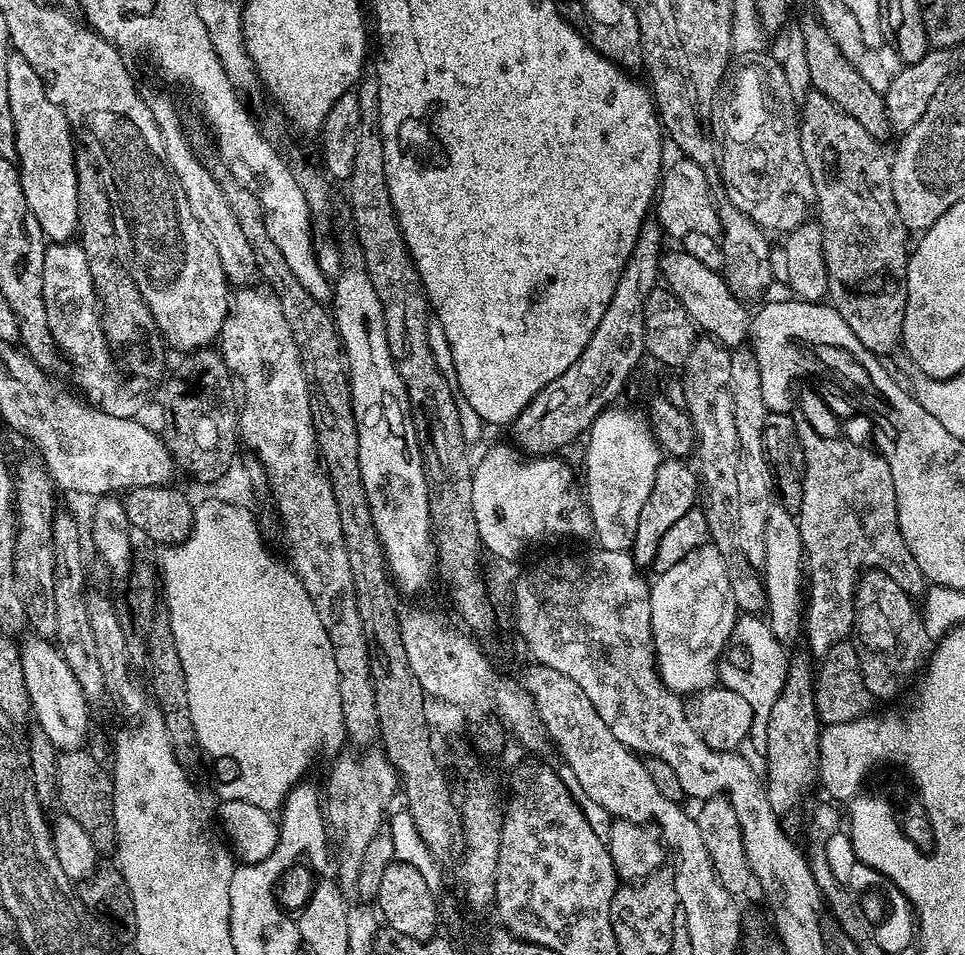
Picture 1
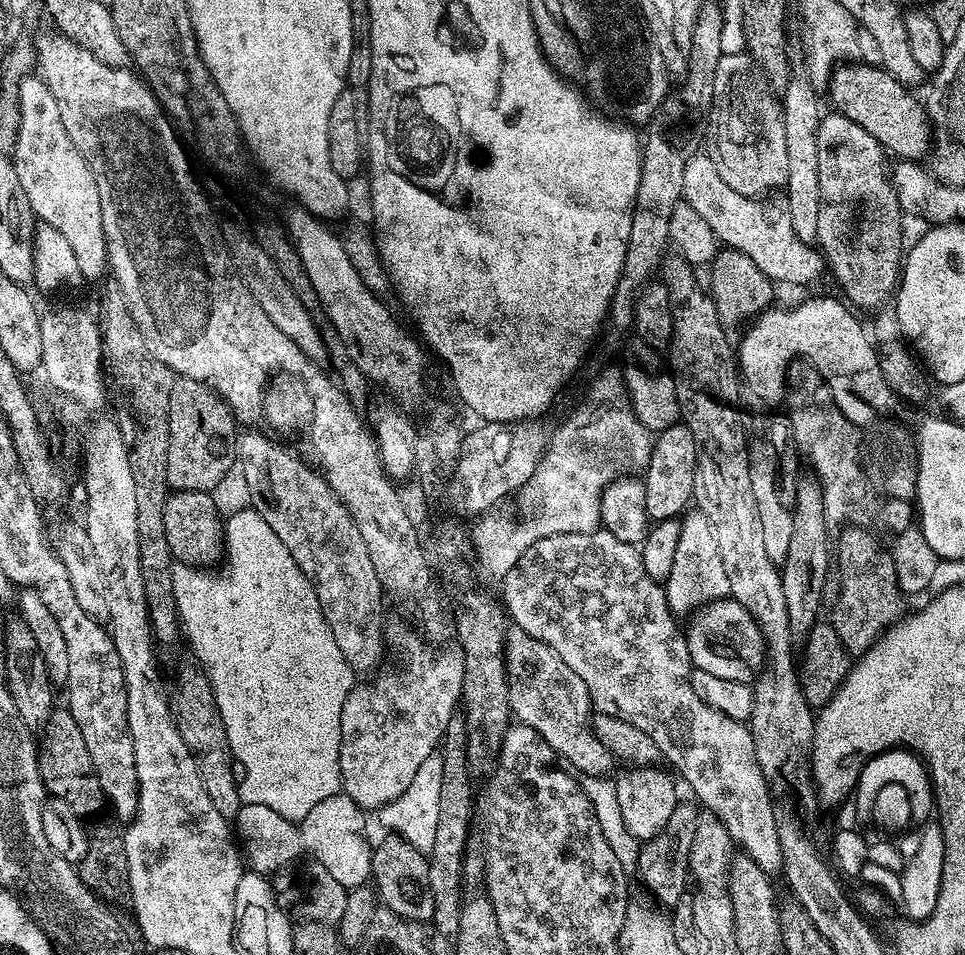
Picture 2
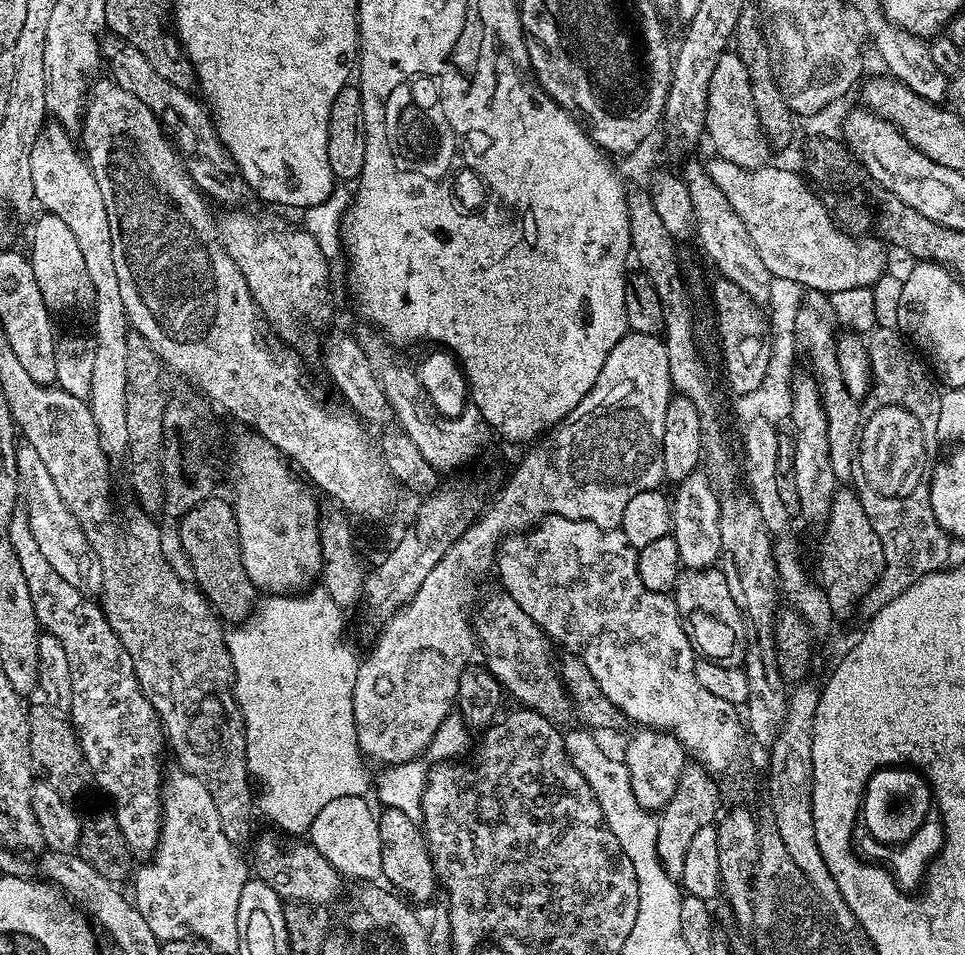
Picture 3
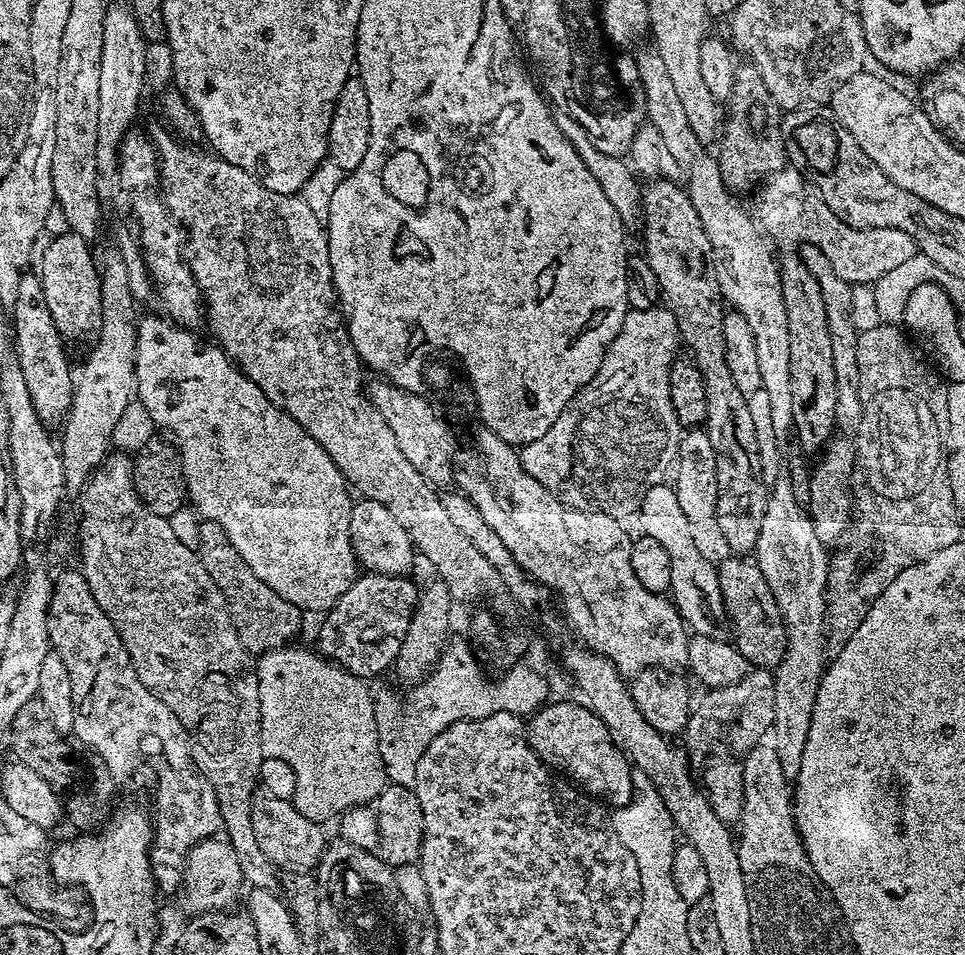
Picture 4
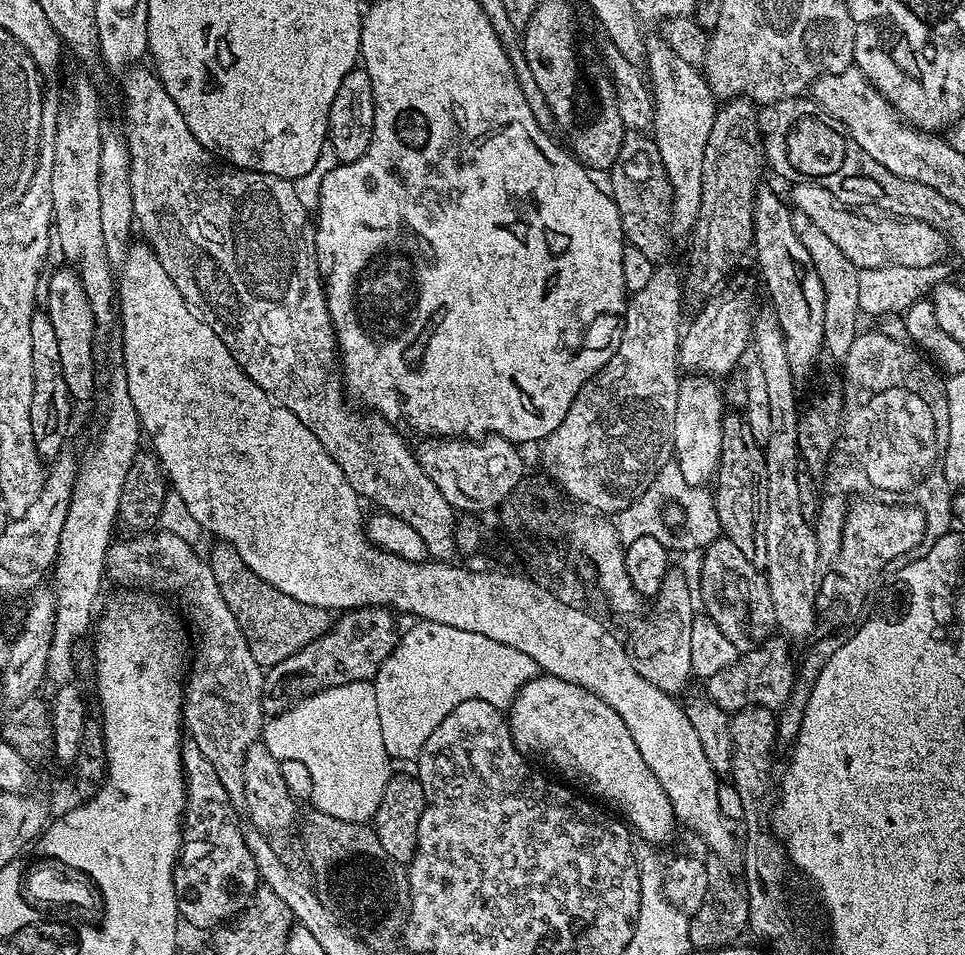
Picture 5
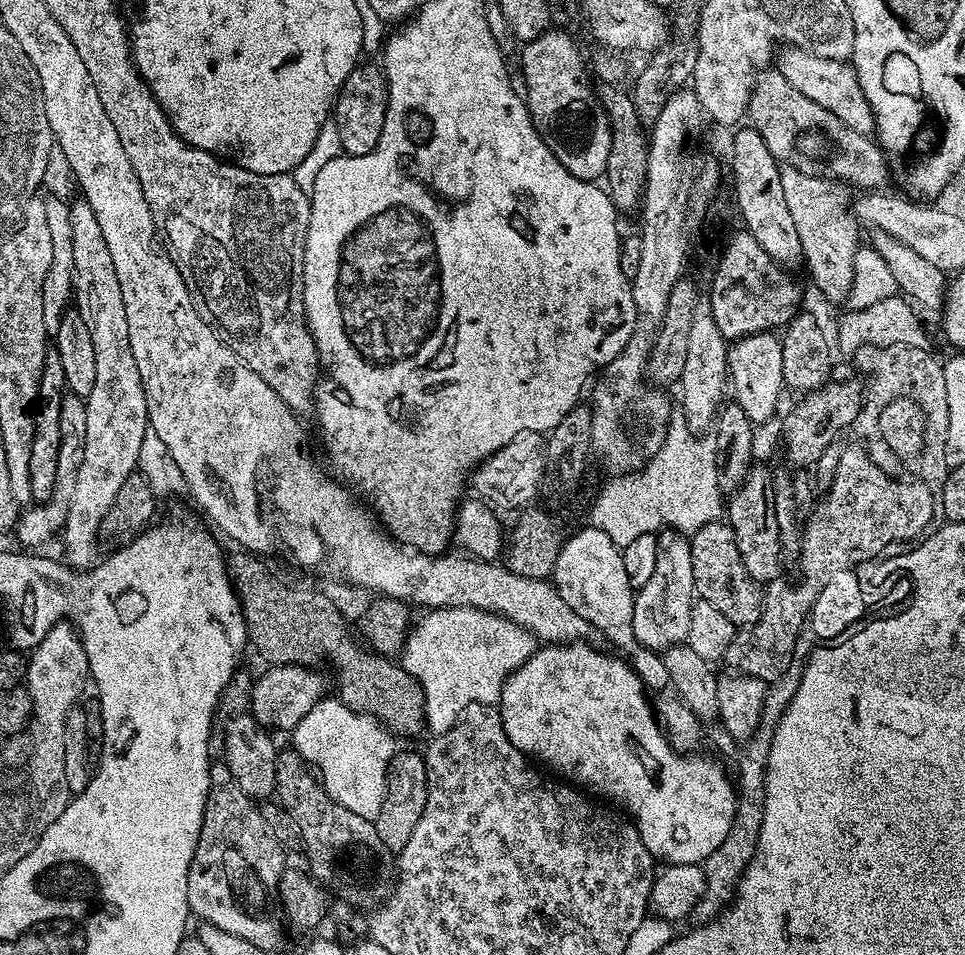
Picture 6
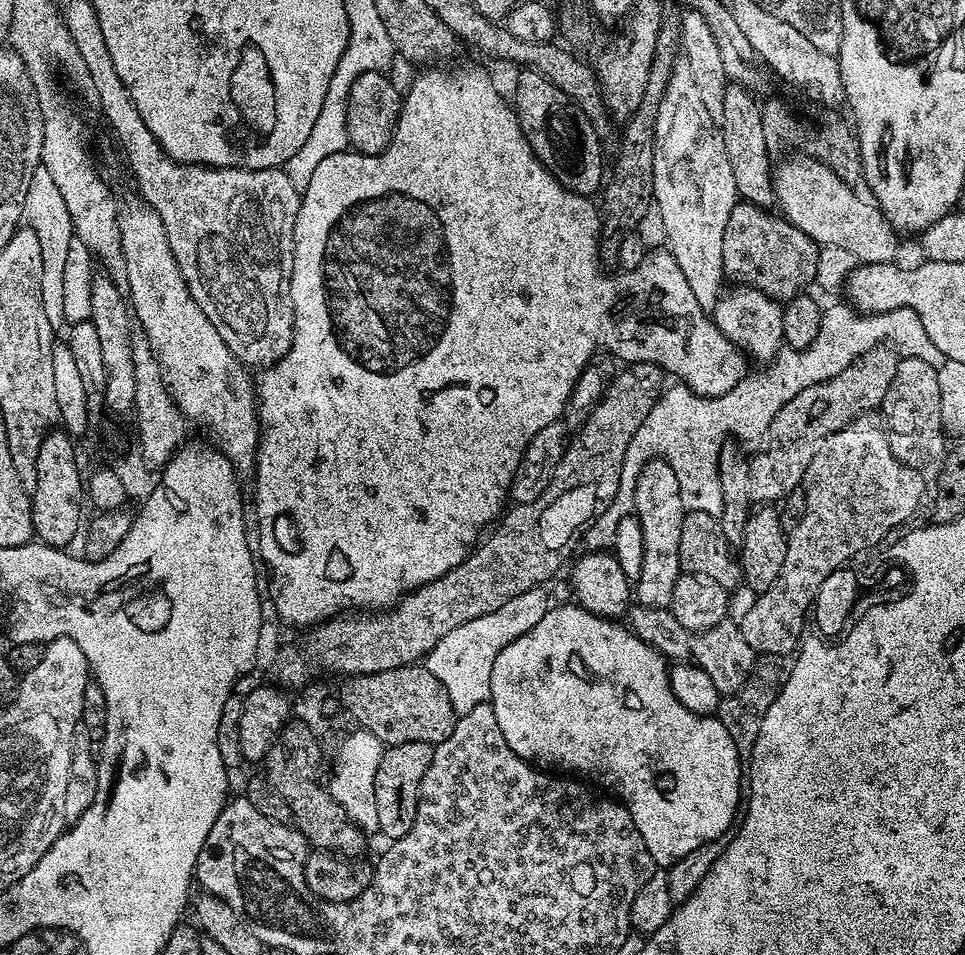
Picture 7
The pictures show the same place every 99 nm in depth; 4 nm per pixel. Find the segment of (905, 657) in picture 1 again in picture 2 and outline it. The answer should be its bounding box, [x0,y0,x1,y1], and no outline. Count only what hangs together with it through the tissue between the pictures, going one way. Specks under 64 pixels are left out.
[830,526,906,658]

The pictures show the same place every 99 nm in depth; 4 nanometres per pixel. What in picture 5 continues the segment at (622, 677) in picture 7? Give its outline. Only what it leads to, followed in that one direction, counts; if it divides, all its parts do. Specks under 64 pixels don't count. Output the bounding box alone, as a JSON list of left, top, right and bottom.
[506,674,678,846]

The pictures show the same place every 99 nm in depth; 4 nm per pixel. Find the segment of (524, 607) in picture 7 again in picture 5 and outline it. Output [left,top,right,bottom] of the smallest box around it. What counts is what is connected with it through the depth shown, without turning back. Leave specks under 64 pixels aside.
[374,620,538,762]

